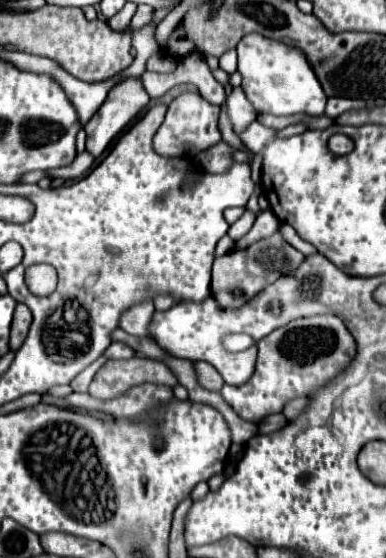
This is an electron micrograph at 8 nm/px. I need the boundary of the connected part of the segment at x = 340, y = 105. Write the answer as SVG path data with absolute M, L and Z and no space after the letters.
M329 98L329 118L337 118L347 110L359 110L365 108L365 102L357 102L357 100L347 100L347 98Z

